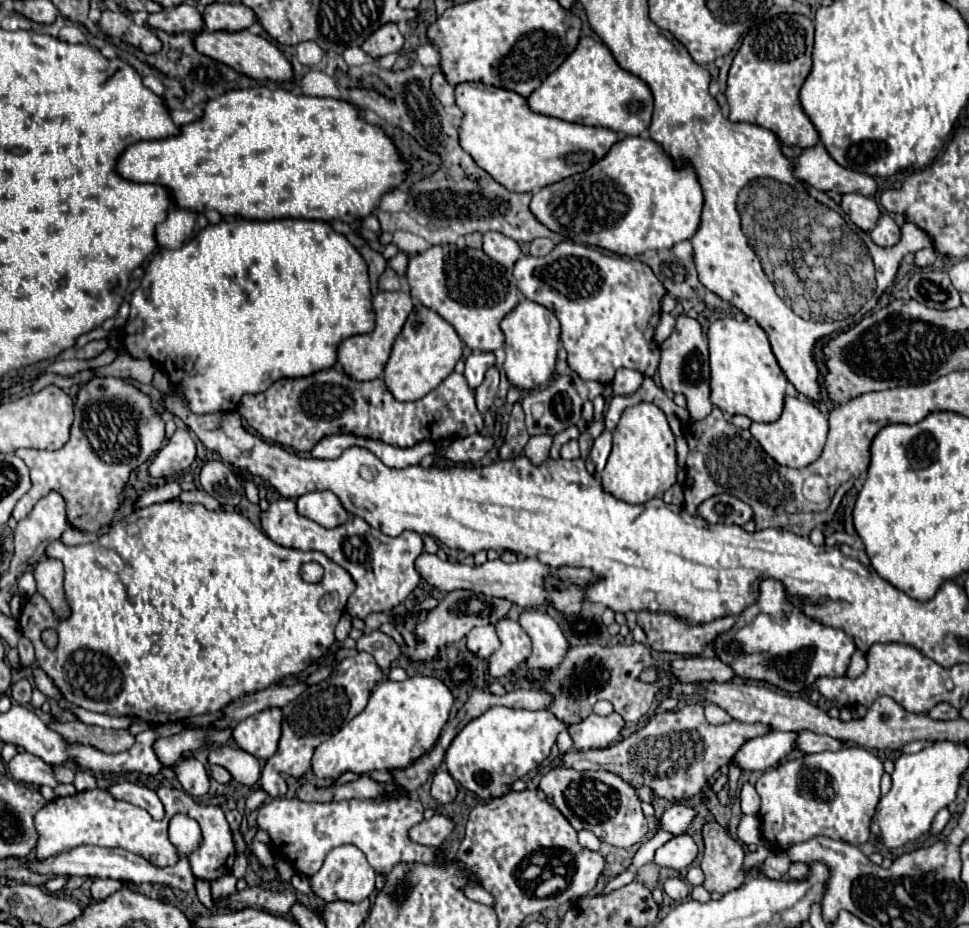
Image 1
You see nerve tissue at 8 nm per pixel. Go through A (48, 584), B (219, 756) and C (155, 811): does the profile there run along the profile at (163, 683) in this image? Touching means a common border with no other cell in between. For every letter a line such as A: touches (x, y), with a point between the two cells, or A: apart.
A: touches (62, 588)
B: apart
C: apart

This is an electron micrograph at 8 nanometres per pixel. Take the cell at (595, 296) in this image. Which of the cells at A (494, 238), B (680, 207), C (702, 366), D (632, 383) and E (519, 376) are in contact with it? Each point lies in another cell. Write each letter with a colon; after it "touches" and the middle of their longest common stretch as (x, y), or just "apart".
A: touches (516, 262)
B: touches (600, 248)
C: touches (659, 362)
D: touches (627, 368)
E: touches (550, 310)

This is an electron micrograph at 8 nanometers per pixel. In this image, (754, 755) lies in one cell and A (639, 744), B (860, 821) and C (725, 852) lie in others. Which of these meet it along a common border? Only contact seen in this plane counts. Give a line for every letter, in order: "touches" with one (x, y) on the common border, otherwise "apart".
A: touches (748, 741)
B: touches (775, 765)
C: apart

